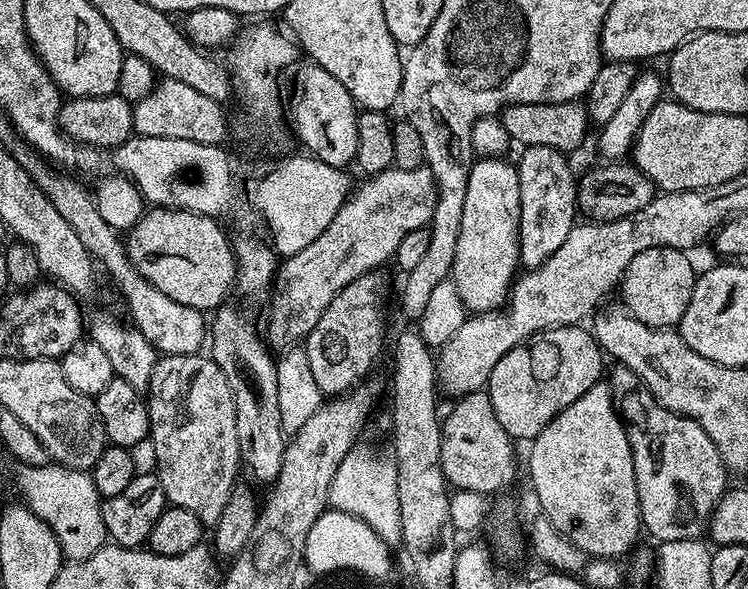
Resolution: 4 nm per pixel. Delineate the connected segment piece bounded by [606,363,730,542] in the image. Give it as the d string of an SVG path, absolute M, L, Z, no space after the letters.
M617 363L612 373L606 376L606 383L612 394L612 402L624 422L624 429L630 442L630 450L634 458L634 478L638 486L638 502L640 503L640 522L645 533L648 532L656 542L666 540L694 540L705 535L708 519L716 508L717 502L724 497L729 487L729 469L722 462L714 442L710 442L710 434L685 416L664 408L654 398L654 394L626 365Z

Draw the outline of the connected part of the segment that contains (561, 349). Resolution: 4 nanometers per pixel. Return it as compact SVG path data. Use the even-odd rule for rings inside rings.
M583 327L547 328L510 350L494 366L486 391L498 414L498 422L513 441L531 442L570 402L578 402L590 386L601 383L605 353L591 331Z

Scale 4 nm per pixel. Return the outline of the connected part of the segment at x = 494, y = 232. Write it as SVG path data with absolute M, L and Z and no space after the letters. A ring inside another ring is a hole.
M477 159L466 182L466 206L462 206L462 230L458 230L458 250L454 250L450 279L465 309L472 314L503 308L521 267L520 187L516 164L506 161Z

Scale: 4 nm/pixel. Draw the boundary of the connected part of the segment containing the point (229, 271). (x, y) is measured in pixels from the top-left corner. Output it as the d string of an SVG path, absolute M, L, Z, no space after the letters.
M149 207L141 219L126 232L128 257L134 266L162 294L174 298L174 302L182 302L182 306L196 308L207 313L208 308L216 310L225 303L228 291L233 291L236 283L236 254L233 241L219 228L217 221L210 216L203 216L185 208Z

